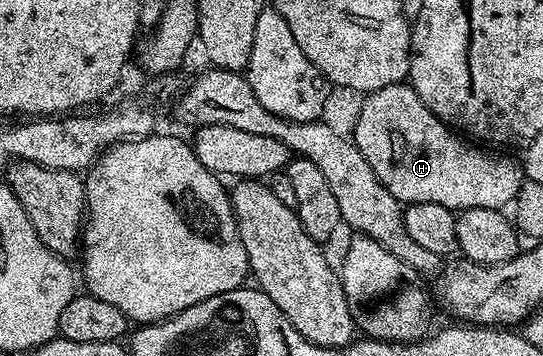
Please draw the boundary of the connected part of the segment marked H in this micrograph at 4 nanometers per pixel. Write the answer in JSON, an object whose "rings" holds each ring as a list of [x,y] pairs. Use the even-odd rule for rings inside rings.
{"rings":[[[410,83],[385,86],[376,92],[366,93],[360,106],[360,116],[357,118],[353,133],[355,144],[361,150],[365,162],[377,174],[377,178],[400,198],[441,198],[441,202],[452,210],[464,208],[497,208],[506,209],[514,201],[519,187],[523,185],[525,173],[518,163],[510,160],[510,155],[490,156],[482,152],[474,143],[468,142],[462,135],[448,128],[442,120],[428,110],[425,102],[417,98]]]}

